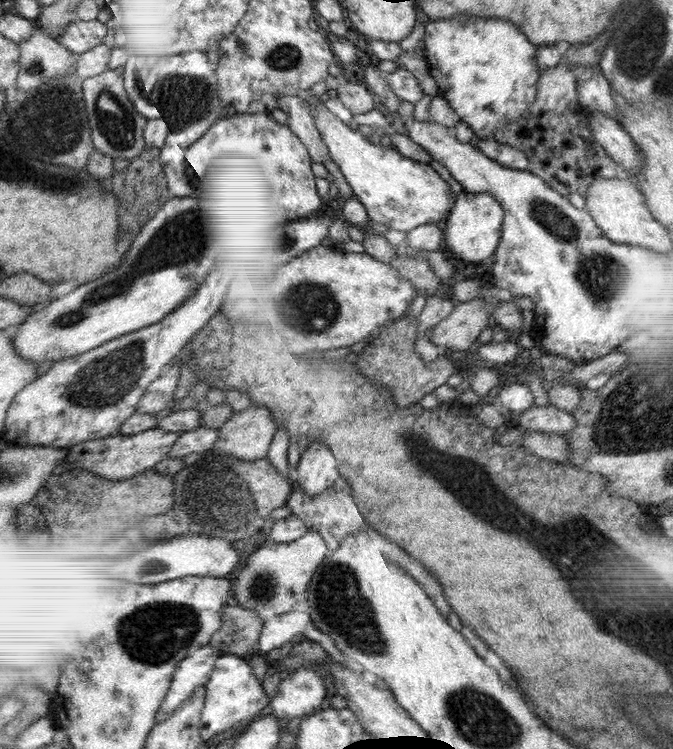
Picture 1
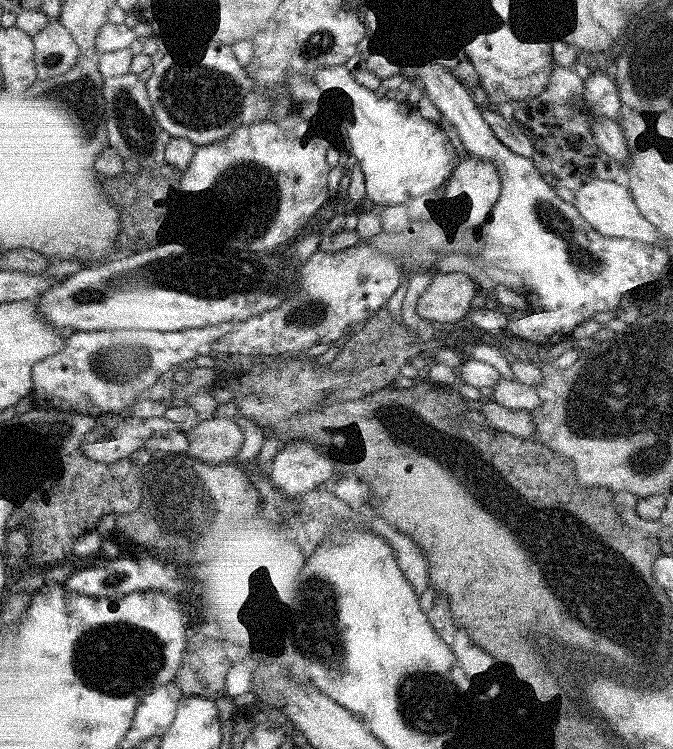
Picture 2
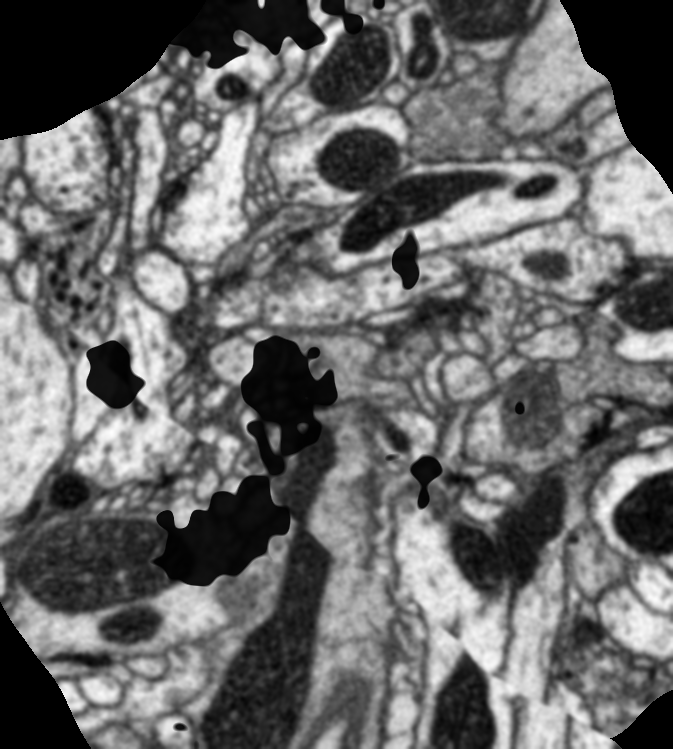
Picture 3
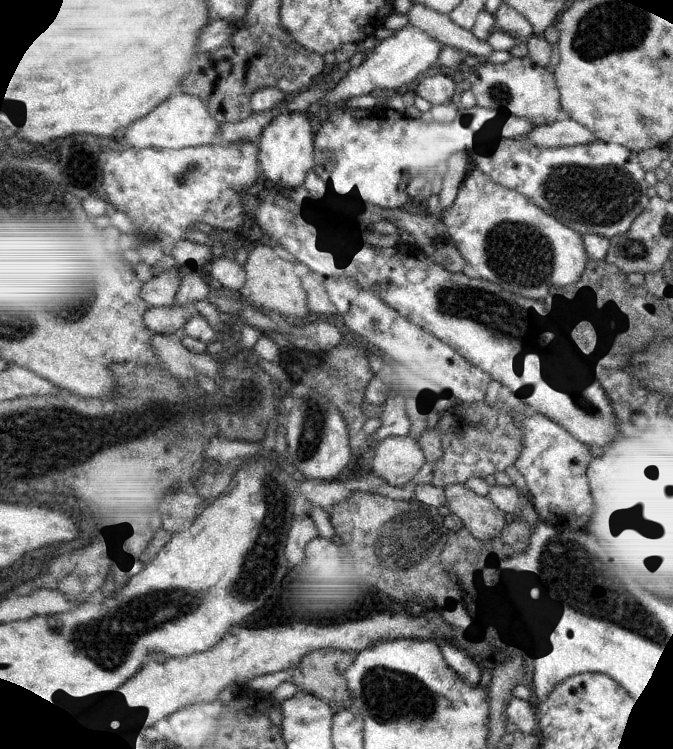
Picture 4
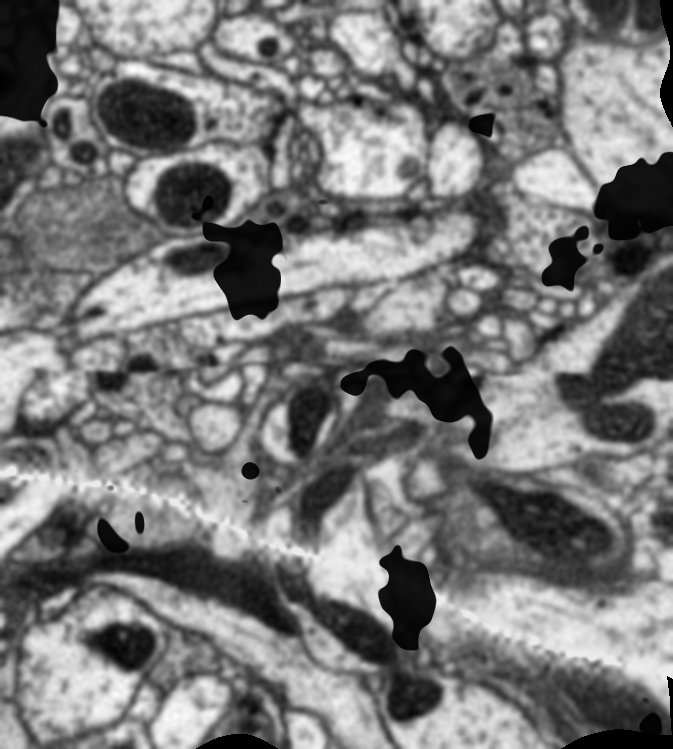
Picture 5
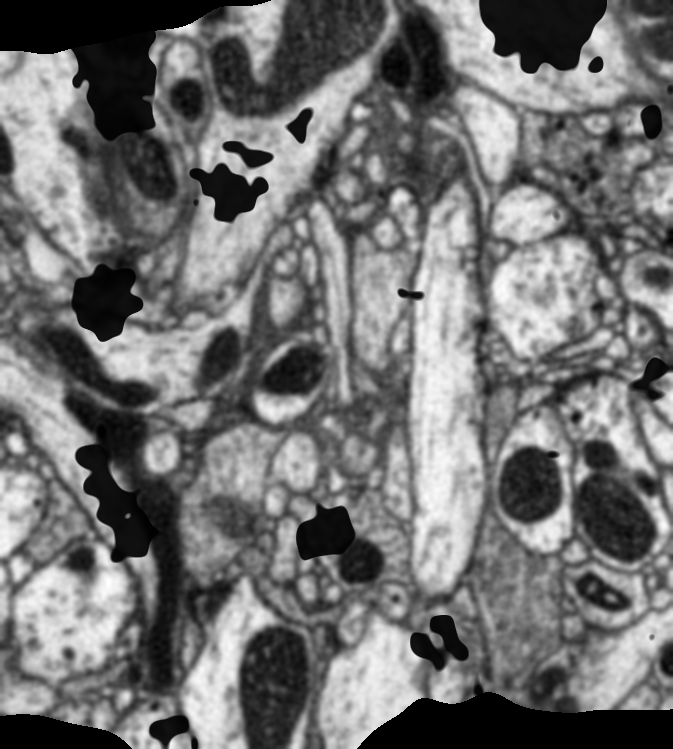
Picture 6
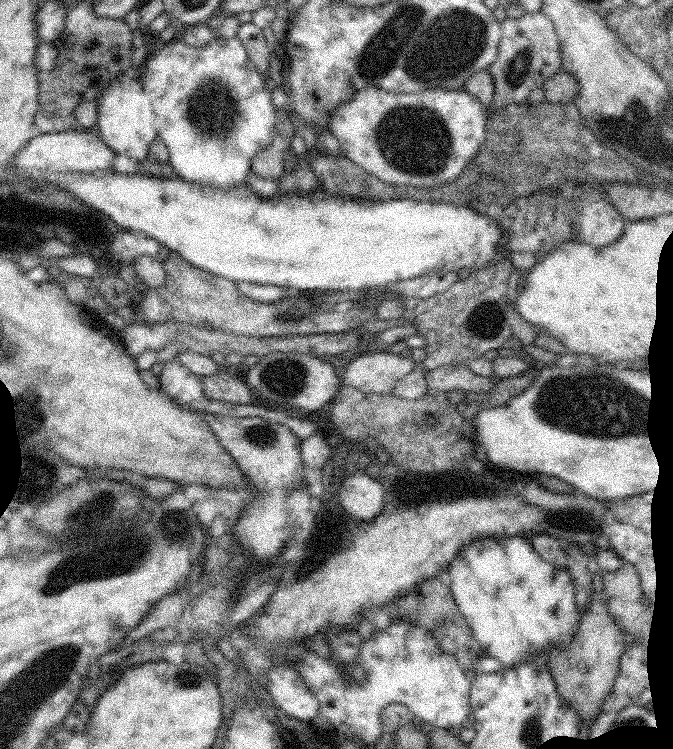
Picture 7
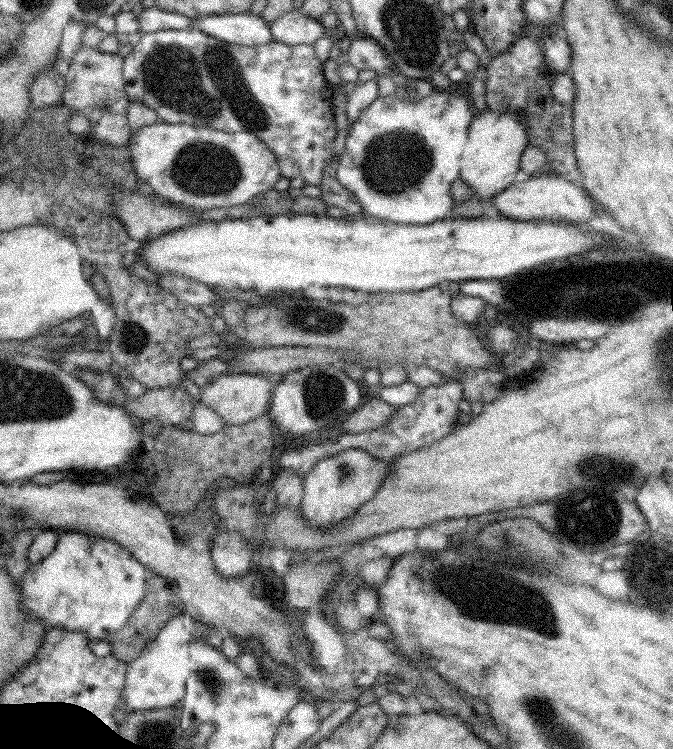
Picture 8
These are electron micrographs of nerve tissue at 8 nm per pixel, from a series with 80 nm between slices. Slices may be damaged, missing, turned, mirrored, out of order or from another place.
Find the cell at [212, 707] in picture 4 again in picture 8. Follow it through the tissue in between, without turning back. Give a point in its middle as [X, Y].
[302, 721]

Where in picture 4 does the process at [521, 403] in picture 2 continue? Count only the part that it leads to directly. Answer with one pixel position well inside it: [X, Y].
[166, 321]

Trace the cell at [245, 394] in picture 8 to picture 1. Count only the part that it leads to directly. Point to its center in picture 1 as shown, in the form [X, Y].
[248, 436]

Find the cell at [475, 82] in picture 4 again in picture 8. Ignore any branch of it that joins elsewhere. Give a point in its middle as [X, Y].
[296, 29]

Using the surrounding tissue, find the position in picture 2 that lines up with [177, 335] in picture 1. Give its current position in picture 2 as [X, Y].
[187, 348]

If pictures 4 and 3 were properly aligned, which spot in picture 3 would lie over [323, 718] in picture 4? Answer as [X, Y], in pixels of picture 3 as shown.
[631, 600]

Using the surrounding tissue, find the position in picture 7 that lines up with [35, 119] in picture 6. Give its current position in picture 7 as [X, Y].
[30, 621]

